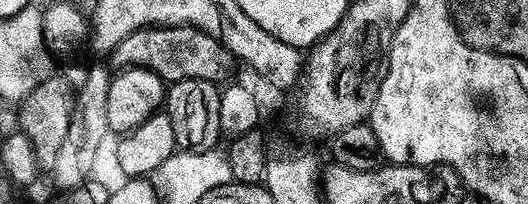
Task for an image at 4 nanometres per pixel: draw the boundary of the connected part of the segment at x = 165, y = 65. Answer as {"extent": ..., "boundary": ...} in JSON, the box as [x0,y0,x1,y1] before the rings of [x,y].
{"extent":[111,28,231,82],"boundary":[[[141,28],[135,34],[123,38],[111,53],[114,69],[124,70],[130,66],[150,68],[166,82],[199,78],[221,82],[229,72],[231,57],[229,51],[219,41],[211,38],[198,28]]]}

